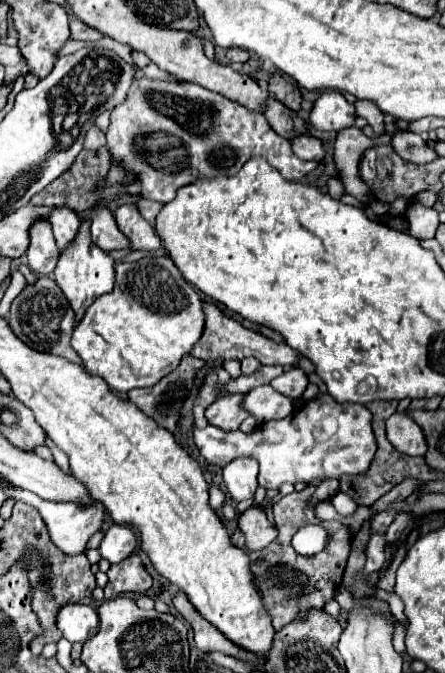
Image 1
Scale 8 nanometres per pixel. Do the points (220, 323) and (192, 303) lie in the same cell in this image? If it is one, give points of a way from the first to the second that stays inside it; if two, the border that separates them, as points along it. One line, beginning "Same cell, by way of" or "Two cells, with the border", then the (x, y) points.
Two cells, with the border (190, 353), (194, 349), (196, 342), (202, 337), (205, 328), (205, 314), (203, 311), (205, 303)

